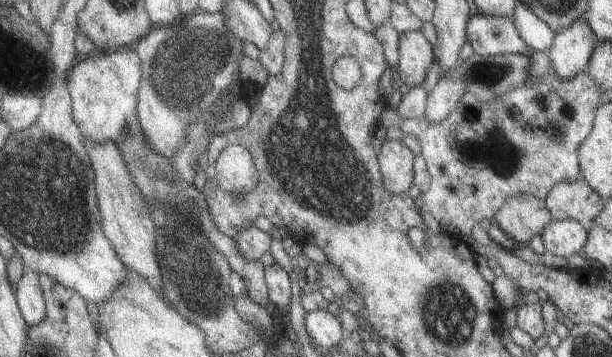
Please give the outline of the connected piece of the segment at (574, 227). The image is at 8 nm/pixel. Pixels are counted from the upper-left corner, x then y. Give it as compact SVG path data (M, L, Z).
M552 220L541 231L545 251L569 258L584 247L589 230L578 220Z

